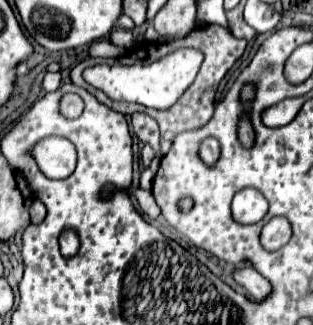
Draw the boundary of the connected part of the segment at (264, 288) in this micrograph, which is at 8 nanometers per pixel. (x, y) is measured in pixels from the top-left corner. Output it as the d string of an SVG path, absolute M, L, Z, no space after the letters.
M235 268L233 280L241 284L255 300L263 300L271 292L271 284L255 268Z

